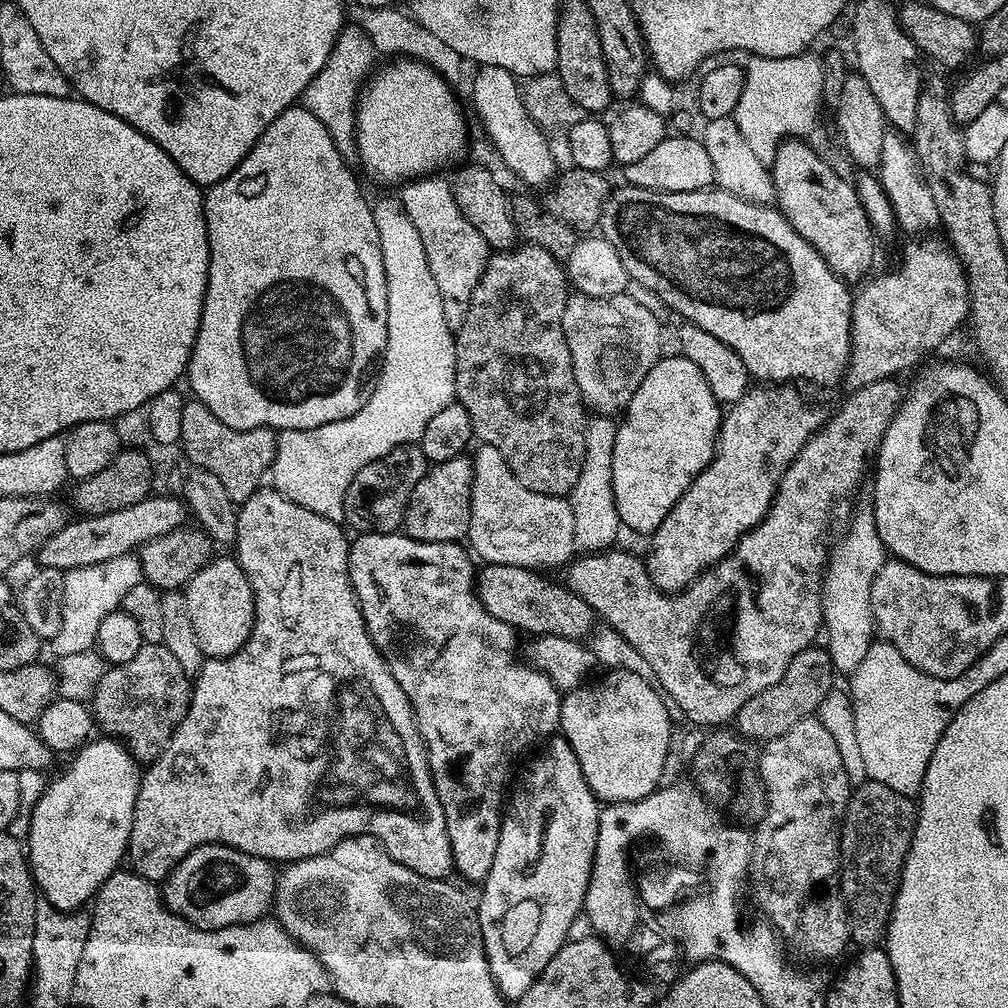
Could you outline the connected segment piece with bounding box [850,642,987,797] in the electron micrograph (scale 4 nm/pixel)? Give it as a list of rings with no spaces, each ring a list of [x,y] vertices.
[[[873,642],[870,650],[866,650],[866,658],[862,658],[862,662],[850,673],[850,680],[854,734],[858,738],[859,753],[868,779],[882,782],[882,786],[890,786],[890,790],[898,790],[898,794],[910,797],[915,797],[924,787],[926,766],[930,766],[934,746],[938,746],[954,714],[958,714],[962,706],[966,706],[970,698],[974,698],[972,692],[978,694],[976,688],[987,689],[984,684],[984,659],[981,656],[960,676],[955,676],[953,680],[943,680],[906,662],[903,654],[887,642]]]

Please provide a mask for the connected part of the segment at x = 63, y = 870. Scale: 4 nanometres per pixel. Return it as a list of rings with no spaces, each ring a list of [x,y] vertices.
[[[93,739],[85,744],[69,759],[73,760],[69,762],[68,769],[61,776],[56,776],[53,780],[51,777],[47,781],[44,793],[40,795],[34,810],[27,817],[28,870],[32,873],[33,885],[42,897],[43,903],[49,904],[58,912],[75,912],[83,909],[95,897],[96,891],[104,885],[106,878],[110,878],[113,872],[121,867],[128,851],[142,768],[119,740],[99,739]]]

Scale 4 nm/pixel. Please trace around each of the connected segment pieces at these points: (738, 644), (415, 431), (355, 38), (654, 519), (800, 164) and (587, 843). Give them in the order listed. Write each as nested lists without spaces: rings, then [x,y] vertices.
[[[895,379],[879,380],[878,382],[870,382],[870,386],[862,386],[861,388],[849,391],[848,397],[844,400],[844,405],[837,410],[836,413],[829,415],[820,428],[806,442],[806,446],[796,455],[792,465],[786,470],[786,474],[780,480],[780,484],[776,488],[776,497],[772,500],[772,505],[768,513],[762,518],[762,522],[758,526],[754,526],[749,530],[744,537],[736,543],[736,549],[728,556],[720,559],[714,567],[705,570],[693,584],[688,585],[682,592],[666,593],[654,586],[654,582],[648,573],[648,565],[643,559],[640,560],[632,552],[616,552],[617,550],[605,550],[603,552],[594,552],[591,554],[581,555],[579,558],[573,559],[567,565],[566,573],[568,572],[568,580],[566,579],[566,587],[568,591],[578,594],[578,598],[582,598],[590,607],[597,617],[607,627],[613,628],[619,636],[626,638],[626,642],[630,642],[630,646],[634,646],[634,650],[638,650],[638,654],[642,654],[642,658],[646,658],[646,662],[650,662],[654,674],[658,674],[658,685],[662,689],[663,695],[674,698],[674,702],[678,702],[678,706],[682,706],[685,717],[690,721],[693,720],[696,724],[712,724],[708,726],[724,726],[738,714],[738,710],[742,710],[742,706],[746,706],[746,702],[750,702],[750,698],[754,698],[754,694],[762,694],[762,690],[766,690],[770,686],[774,686],[774,682],[778,682],[782,678],[782,674],[786,674],[786,670],[790,666],[790,662],[803,648],[813,647],[816,635],[821,635],[822,621],[824,618],[824,577],[826,575],[826,565],[830,559],[829,545],[824,545],[824,539],[828,536],[828,527],[832,524],[832,512],[836,512],[852,495],[856,492],[856,487],[864,480],[864,471],[869,471],[870,461],[875,457],[880,450],[880,443],[886,434],[886,430],[890,426],[890,422],[894,418],[896,411],[900,409],[902,399],[902,388],[896,385]]]
[[[399,198],[375,201],[372,213],[374,226],[378,226],[378,242],[382,246],[388,283],[388,341],[374,380],[372,396],[366,406],[350,418],[306,430],[283,429],[276,438],[276,457],[270,469],[270,484],[277,492],[298,506],[337,522],[344,520],[346,490],[350,490],[354,474],[358,474],[362,466],[390,454],[390,450],[417,443],[430,418],[434,418],[438,410],[446,410],[446,406],[456,400],[456,338],[454,329],[446,322],[442,294],[438,294],[438,282],[434,282],[434,274],[430,274],[430,262],[426,262],[422,238],[418,238],[418,230],[414,230],[414,222],[410,222],[410,214],[406,214],[406,206],[402,206]]]
[[[355,22],[349,23],[338,34],[326,66],[314,74],[310,86],[306,86],[302,106],[326,126],[330,138],[346,158],[356,156],[356,101],[360,99],[360,89],[364,87],[374,71],[378,53],[367,34]]]
[[[665,355],[650,370],[650,374],[646,374],[640,391],[634,394],[634,398],[630,398],[627,408],[624,409],[616,430],[616,441],[610,457],[612,489],[618,518],[627,531],[629,528],[632,532],[645,532],[645,534],[655,532],[658,526],[662,526],[666,514],[670,514],[674,502],[682,498],[682,494],[692,484],[694,477],[709,461],[709,457],[704,456],[704,444],[713,443],[714,428],[704,421],[702,405],[696,404],[691,408],[692,380],[688,375],[693,375],[694,369],[683,355],[675,355]]]
[[[800,138],[785,140],[781,144],[770,171],[776,191],[774,204],[786,222],[790,222],[796,233],[818,250],[826,266],[830,266],[841,280],[863,281],[873,271],[877,241],[855,187],[847,184],[808,142]]]
[[[556,734],[547,744],[548,749],[525,770],[512,801],[511,796],[507,801],[500,821],[498,850],[494,850],[494,866],[490,866],[488,877],[482,882],[484,889],[476,908],[491,974],[508,1002],[520,1000],[522,994],[530,990],[542,970],[546,970],[550,958],[554,958],[569,939],[568,931],[584,906],[584,896],[592,877],[592,859],[596,857],[601,801],[590,790],[570,742]]]

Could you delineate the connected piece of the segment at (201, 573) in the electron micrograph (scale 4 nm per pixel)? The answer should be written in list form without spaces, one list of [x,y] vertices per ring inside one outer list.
[[[209,560],[207,566],[198,570],[198,574],[194,574],[183,593],[193,634],[197,636],[197,642],[205,657],[233,656],[238,649],[244,647],[252,633],[252,624],[256,620],[256,599],[252,593],[251,582],[240,569],[239,560]]]

